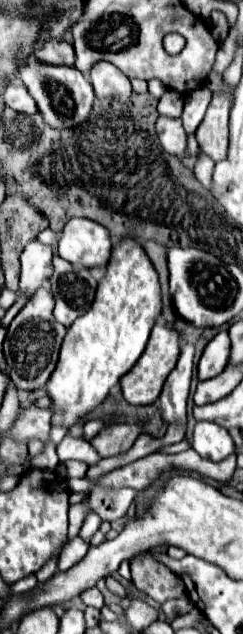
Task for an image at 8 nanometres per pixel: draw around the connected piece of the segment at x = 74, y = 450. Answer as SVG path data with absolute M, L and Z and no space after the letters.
M66 436L58 446L58 458L60 460L80 460L80 458L94 458L94 464L100 462L100 454L92 448L90 442L86 442L84 438L72 438Z

